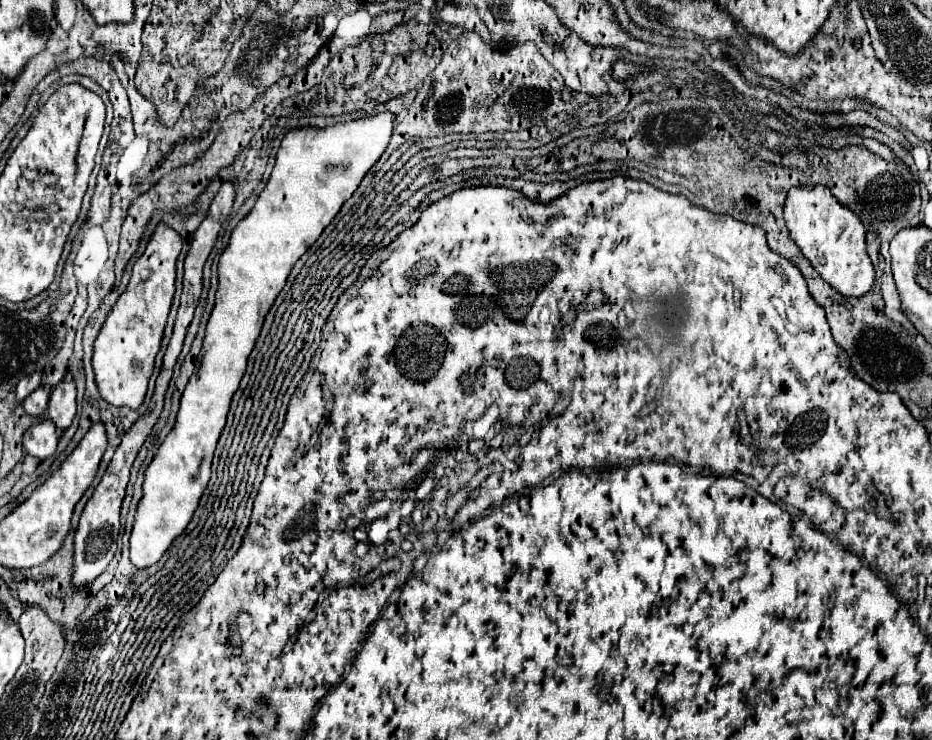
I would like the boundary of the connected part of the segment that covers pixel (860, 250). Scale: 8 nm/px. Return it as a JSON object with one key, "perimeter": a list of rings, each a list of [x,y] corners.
{"perimeter":[[[823,185],[793,187],[789,190],[784,217],[792,239],[808,261],[820,257],[820,265],[812,265],[826,283],[844,297],[862,297],[874,283],[874,265],[866,249],[866,227],[858,213],[844,207]]]}

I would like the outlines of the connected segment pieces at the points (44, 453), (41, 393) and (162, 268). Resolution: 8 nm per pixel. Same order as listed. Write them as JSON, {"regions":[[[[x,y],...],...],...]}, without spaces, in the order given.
{"regions":[[[[50,419],[36,421],[24,433],[26,453],[40,461],[50,457],[56,451],[56,445],[58,445],[58,433],[56,433],[56,425]]],[[[40,385],[38,389],[34,389],[34,391],[24,399],[22,405],[24,405],[24,409],[26,409],[28,415],[40,417],[40,415],[46,411],[46,407],[48,407],[48,399],[50,399],[50,389],[44,387],[44,385]]],[[[160,223],[152,233],[146,251],[134,263],[126,291],[114,303],[94,341],[92,367],[96,371],[96,383],[102,399],[112,403],[114,407],[138,409],[144,401],[150,375],[154,371],[154,359],[162,343],[172,297],[176,291],[176,259],[180,251],[180,233]]]]}

